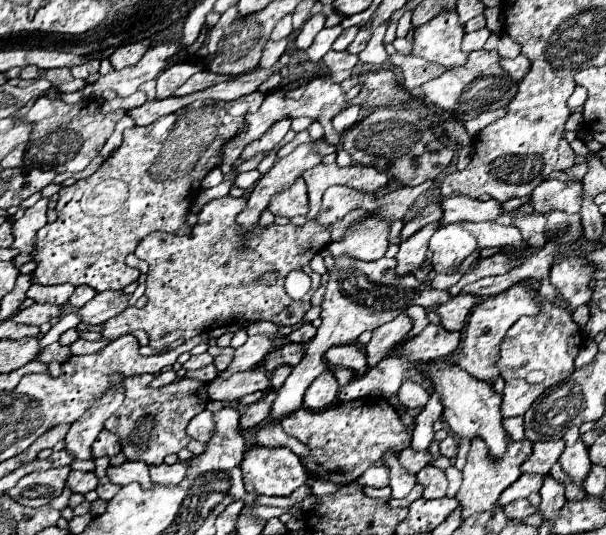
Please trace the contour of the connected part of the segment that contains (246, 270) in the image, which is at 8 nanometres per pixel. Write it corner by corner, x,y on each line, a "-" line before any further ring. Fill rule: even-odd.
428,180
421,185
415,187
405,186
392,193
384,194
382,197
375,197
375,195
365,195
361,191
355,191
355,189
349,189
349,187
329,187
323,195
323,205
321,205
321,213
317,219
313,221
307,221
303,227
295,227
295,225
271,225
267,229
263,227
255,227
251,233
245,233
235,217
241,209
245,209
245,203
247,199
245,197
231,197
231,195
225,195
225,197
219,197
219,199
211,199
203,205
203,209
199,211
199,219
195,223
195,227
191,229
189,235
171,235
171,233
161,233
161,231
155,231
151,233
149,237
145,237
137,249
135,249
135,255
143,261
147,261
149,265
149,271
147,271
147,291
145,295
149,297
149,303
143,307
143,309
137,309
137,307
127,307
123,313
115,315
113,319
109,319
105,323
105,329
103,329
103,337
101,341
83,341
83,339
77,339
69,349
73,355
87,355
87,353
97,353
101,347
105,347
109,341
121,337
121,335
127,335
127,333
133,333
137,329
143,329
149,337
149,347
155,349
155,351
163,351
165,347
171,347
177,339
191,339
191,337
197,337
209,329
215,329
215,327
223,327
223,325
233,325
235,321
271,321
275,325
295,325
299,323
305,313
311,309
311,301
309,297
317,291
317,287
321,285
321,275
317,275
315,271
311,271
309,267
309,261
315,253
323,251
331,239
329,239
329,231
325,229
325,225
329,223
335,223
339,219
343,219
351,209
357,209
357,207
363,207
368,212
377,213
379,217
387,219
387,221
403,220
408,210
415,204
416,200
424,194
433,184
434,180
-
293,269
299,269
303,273
307,273
311,279
313,279
313,285
311,285
311,291
307,295
307,299
303,301
295,301
291,299
287,293
285,293
285,287
283,287
283,281
289,271

